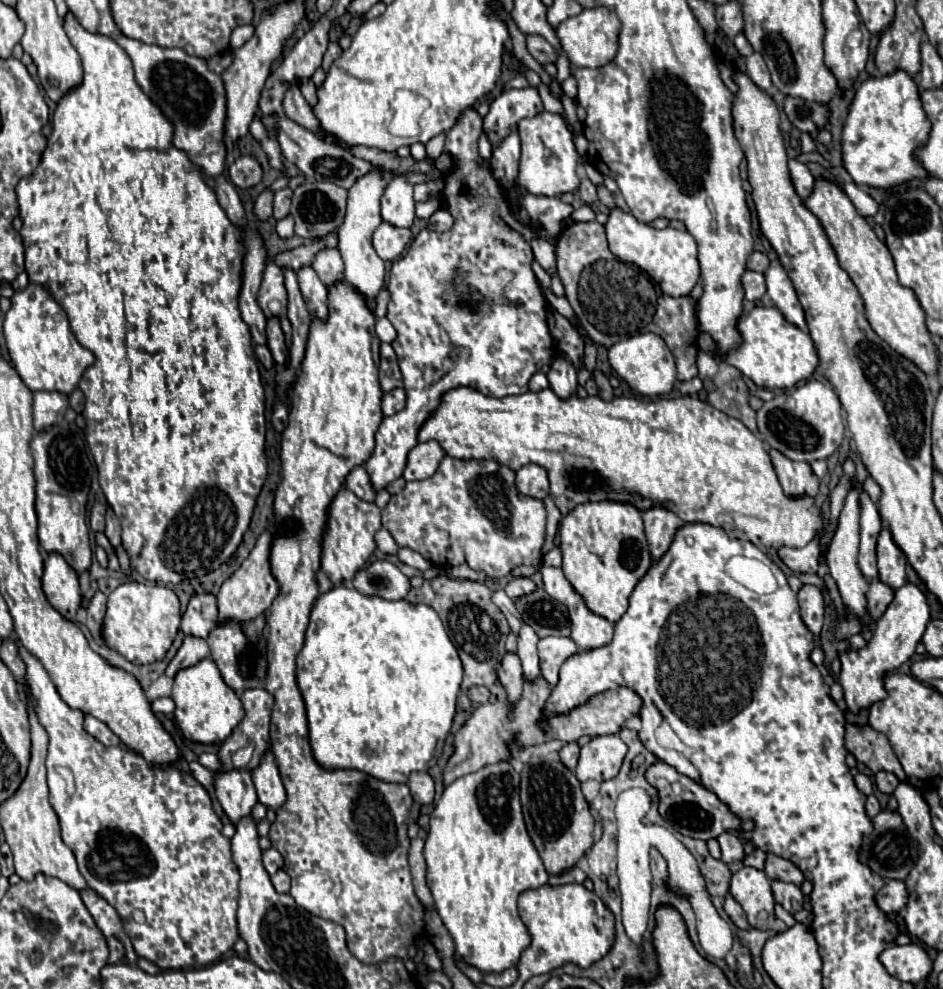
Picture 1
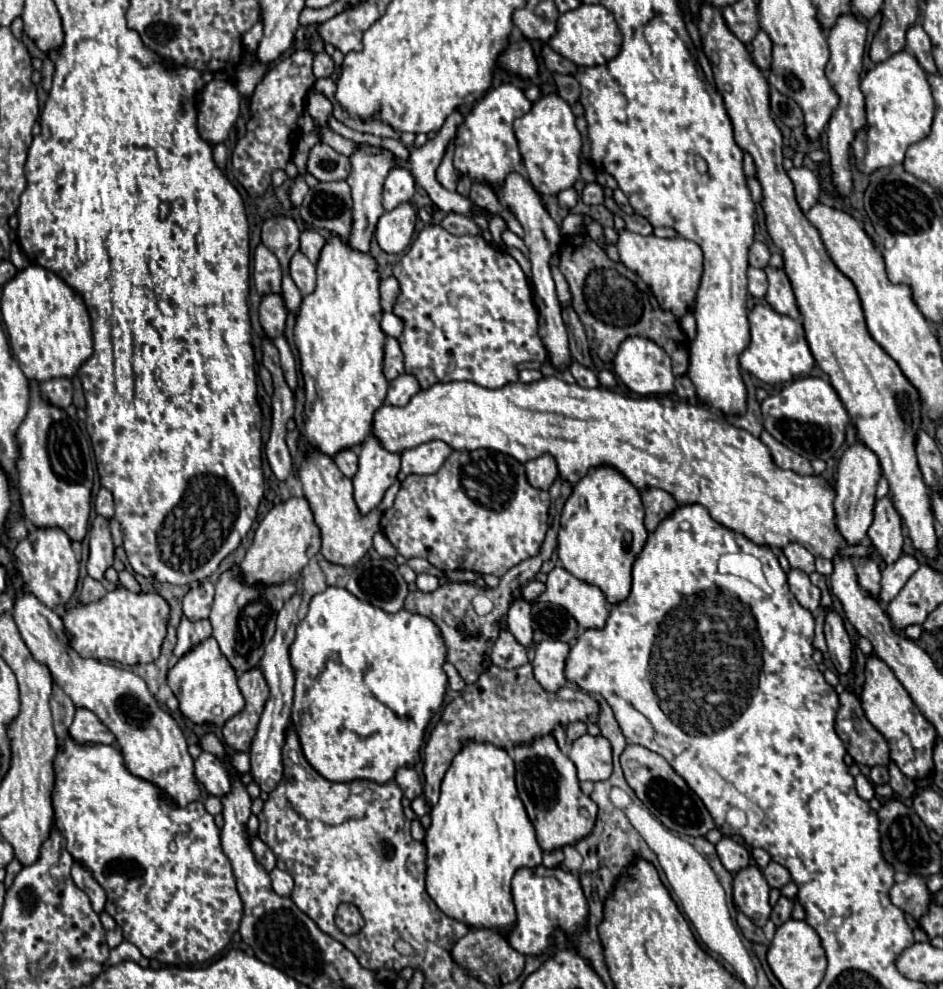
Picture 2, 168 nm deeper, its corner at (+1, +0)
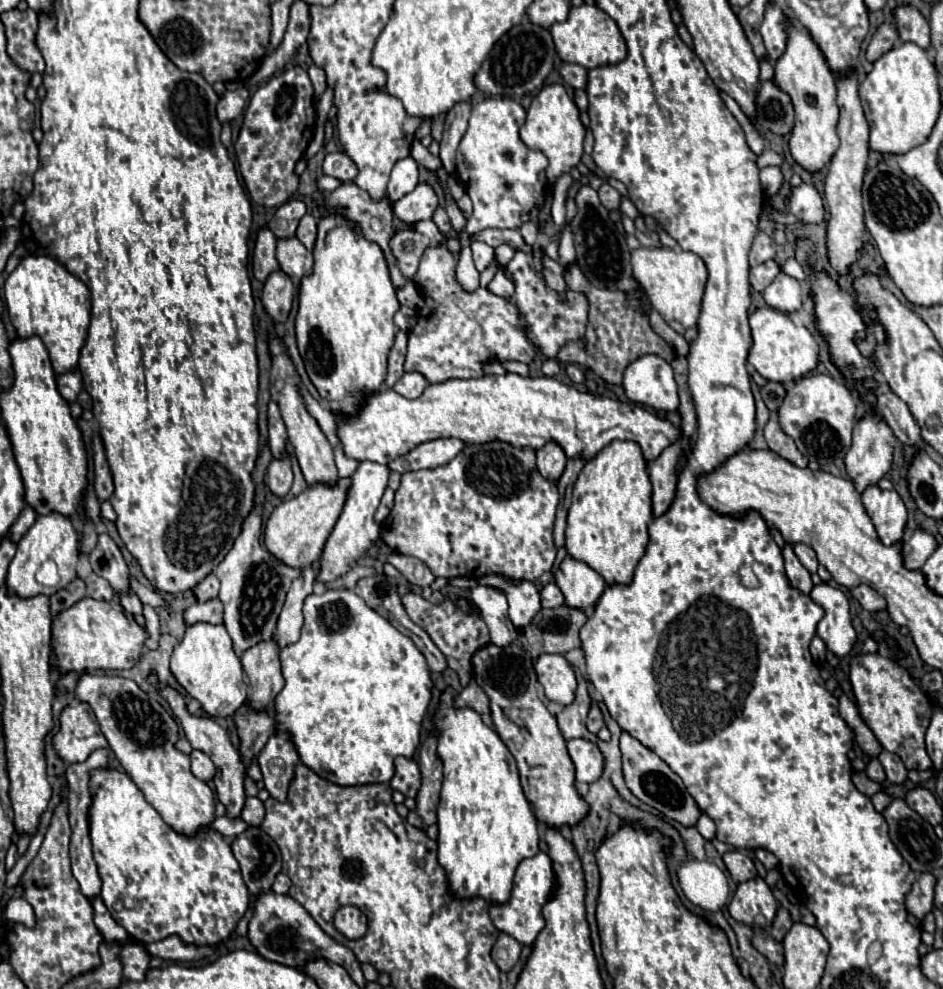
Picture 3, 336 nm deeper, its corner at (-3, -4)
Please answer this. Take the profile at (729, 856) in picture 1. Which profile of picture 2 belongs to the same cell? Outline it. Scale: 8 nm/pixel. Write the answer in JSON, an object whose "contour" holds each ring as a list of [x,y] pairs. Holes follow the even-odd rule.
{"contour":[[[723,837],[719,843],[717,843],[717,855],[723,863],[723,867],[729,871],[729,873],[737,873],[741,869],[745,869],[749,863],[751,863],[751,855],[745,847],[741,847],[739,843],[735,843],[733,839],[729,837]]]}

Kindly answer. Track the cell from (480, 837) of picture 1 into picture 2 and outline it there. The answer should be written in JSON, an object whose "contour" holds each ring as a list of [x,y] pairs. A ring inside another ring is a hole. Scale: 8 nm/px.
{"contour":[[[465,739],[459,753],[453,757],[441,781],[441,795],[437,805],[431,809],[431,829],[425,837],[427,847],[427,893],[437,907],[467,923],[471,929],[497,927],[503,935],[513,927],[515,907],[511,899],[511,877],[521,867],[541,865],[541,847],[535,837],[535,827],[527,817],[527,811],[517,795],[515,787],[515,765],[505,749],[491,743],[479,743]]]}

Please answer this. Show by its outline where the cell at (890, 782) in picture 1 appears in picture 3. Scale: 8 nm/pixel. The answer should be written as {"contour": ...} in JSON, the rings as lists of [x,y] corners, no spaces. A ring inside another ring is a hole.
{"contour":[[[871,759],[869,765],[867,765],[867,769],[865,769],[865,773],[867,773],[867,777],[871,781],[877,781],[877,783],[883,783],[885,781],[885,771],[883,771],[879,759]]]}

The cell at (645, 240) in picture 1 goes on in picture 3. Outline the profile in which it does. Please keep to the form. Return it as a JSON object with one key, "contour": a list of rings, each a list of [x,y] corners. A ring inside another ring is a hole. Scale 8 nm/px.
{"contour":[[[639,247],[631,251],[633,277],[643,285],[651,299],[651,305],[659,311],[665,323],[677,333],[685,333],[689,327],[697,325],[701,299],[707,283],[707,269],[699,255],[691,251],[675,251],[667,247]]]}

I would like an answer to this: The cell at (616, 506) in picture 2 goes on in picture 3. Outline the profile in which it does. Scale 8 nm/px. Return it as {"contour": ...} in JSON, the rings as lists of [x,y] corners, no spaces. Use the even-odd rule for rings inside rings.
{"contour":[[[613,441],[597,457],[585,463],[575,487],[567,515],[565,549],[569,557],[587,563],[607,585],[629,583],[649,541],[651,481],[643,453],[633,441]]]}

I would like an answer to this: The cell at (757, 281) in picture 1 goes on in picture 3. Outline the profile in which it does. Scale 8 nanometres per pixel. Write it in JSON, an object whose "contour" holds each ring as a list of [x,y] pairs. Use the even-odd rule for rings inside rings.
{"contour":[[[767,261],[759,267],[753,267],[751,273],[749,273],[749,281],[751,281],[751,287],[759,293],[765,291],[765,287],[775,279],[775,275],[779,273],[779,265],[775,261]]]}

